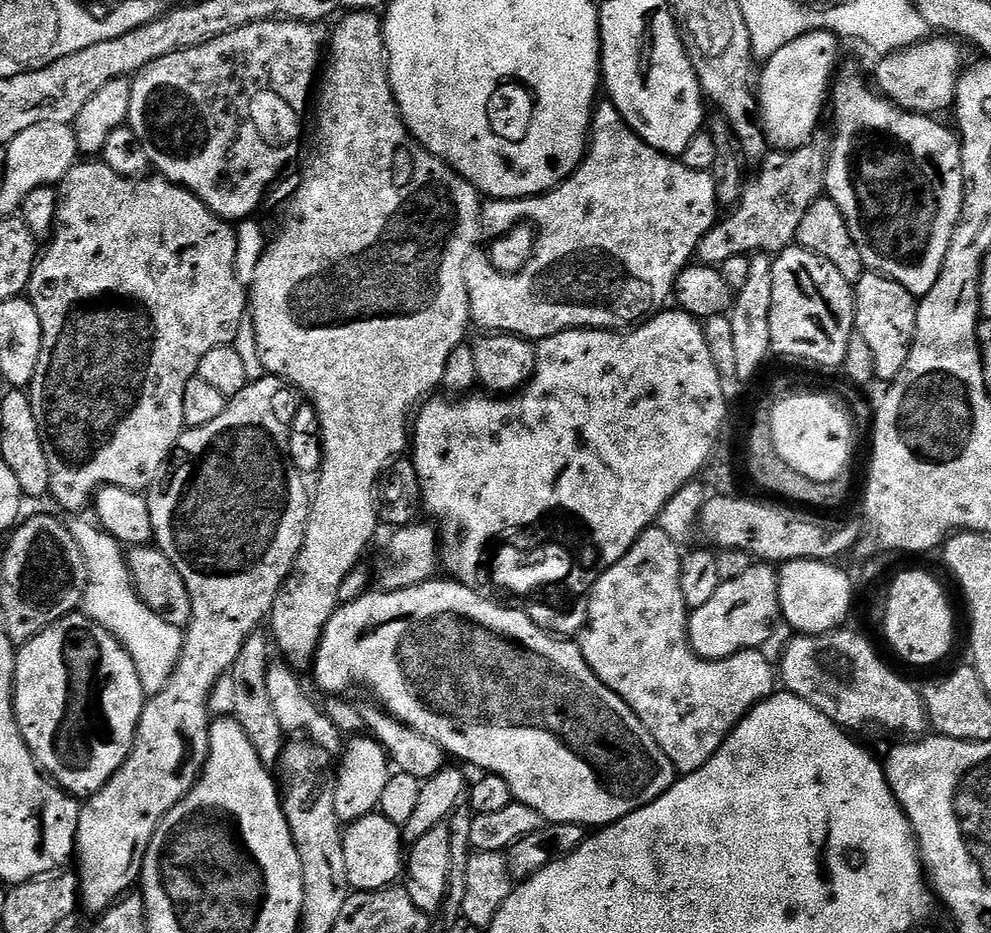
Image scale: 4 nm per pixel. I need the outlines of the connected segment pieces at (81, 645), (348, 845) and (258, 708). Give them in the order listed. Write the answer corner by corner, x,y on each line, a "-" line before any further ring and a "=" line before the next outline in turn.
83,614
64,616
17,651
14,707
22,738
41,769
77,798
102,790
126,762
145,703
142,682
138,682
138,670
134,670
130,654
102,625
=
379,811
358,818
343,829
346,854
346,878
349,889
373,892
393,887
406,868
406,844
402,839
401,825
390,822
=
257,630
242,642
242,650
238,650
238,658
230,673
232,680
232,712
231,715
244,726
244,733
252,740
254,750
262,758
266,766
279,765
286,747
286,733
282,730
282,722
270,702
270,693
266,687
266,670
274,659
274,644
269,633

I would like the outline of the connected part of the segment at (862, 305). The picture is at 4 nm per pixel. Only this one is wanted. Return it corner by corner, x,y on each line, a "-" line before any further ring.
865,271
864,276
854,285
856,290
856,331
855,335
866,338
870,346
870,351
874,353
874,370
876,371
876,380
882,382
891,382
895,380
896,375
906,366
906,358
910,358
912,349
912,339
916,333
916,305
917,297
906,290
898,282
894,282
888,276
882,276
878,272

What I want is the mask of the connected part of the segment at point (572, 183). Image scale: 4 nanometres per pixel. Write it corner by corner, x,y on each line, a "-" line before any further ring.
604,98
592,111
592,131
588,141
588,151
584,153
584,161
556,188
545,192
542,196
530,196
526,200
492,200
485,203
480,210
480,234
484,238
503,236
514,226
531,224
536,229
536,245
526,266
519,272
500,272
488,261
487,251
475,253
474,264
480,267
480,273
473,275
468,281
468,297
472,311
471,323
480,330
489,333
509,332
515,336
522,336
526,340
539,342
547,336
565,332
571,328
606,328
609,330
628,330
633,326
653,317
665,307
664,304
673,299
676,279
680,271
688,267
690,261
697,255
702,238
717,223
718,205
716,203
716,179
711,172
690,170
683,159
666,156
657,148
651,148
632,127
624,121
622,114
612,105
611,100

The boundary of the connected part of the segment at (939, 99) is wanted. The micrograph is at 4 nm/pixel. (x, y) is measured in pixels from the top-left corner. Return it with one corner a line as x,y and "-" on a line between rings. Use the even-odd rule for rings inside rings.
925,38
909,48
893,50
883,57
876,68
876,84
881,96
906,112
940,114
956,103
956,87
965,71
961,41
956,38

